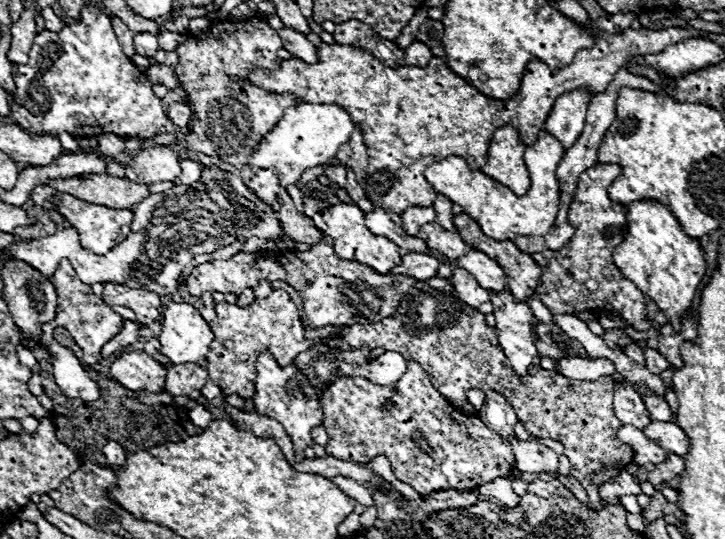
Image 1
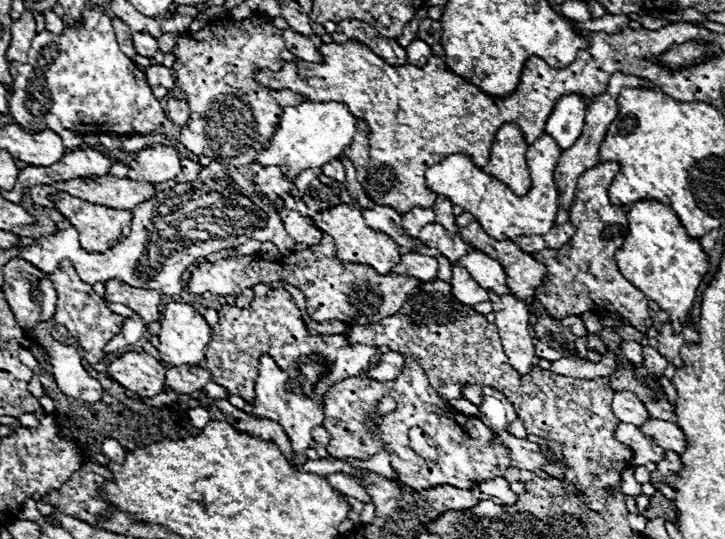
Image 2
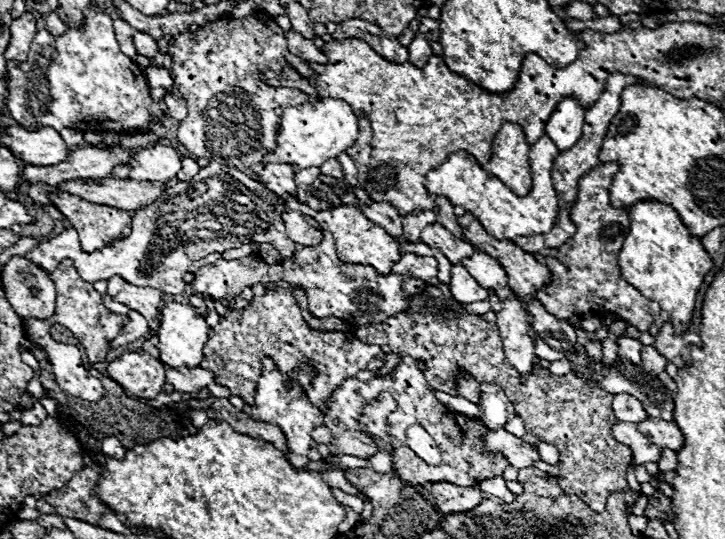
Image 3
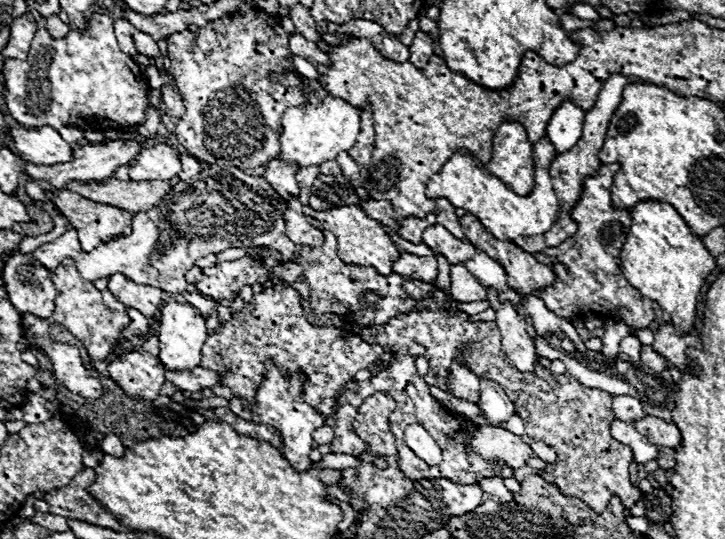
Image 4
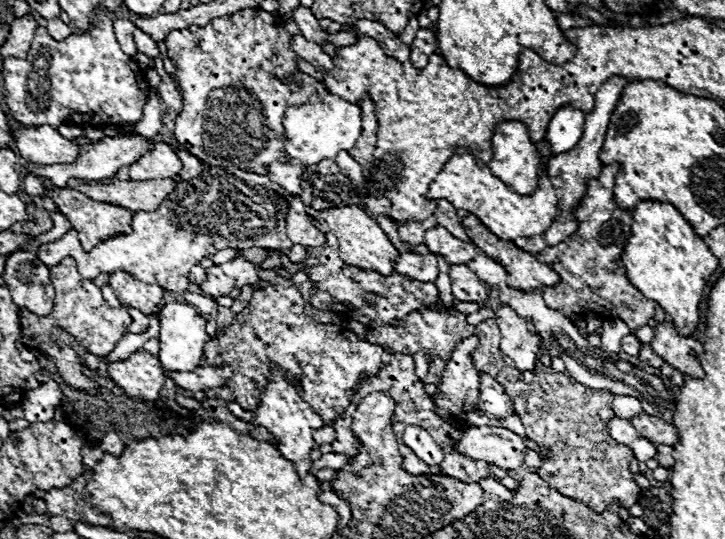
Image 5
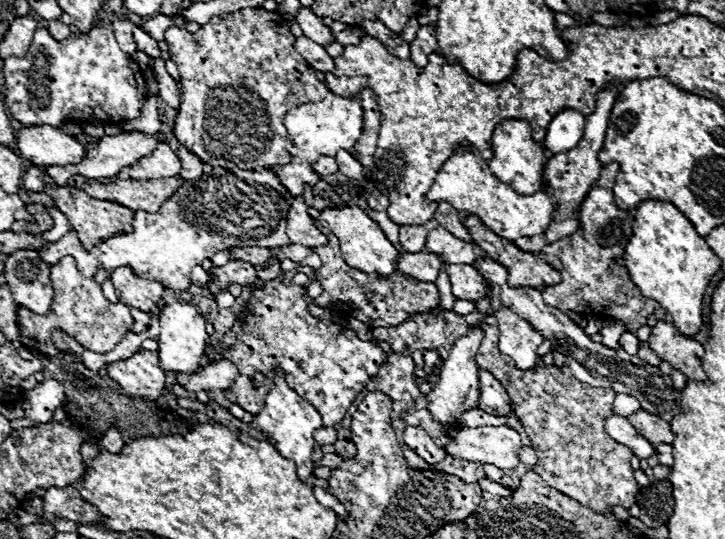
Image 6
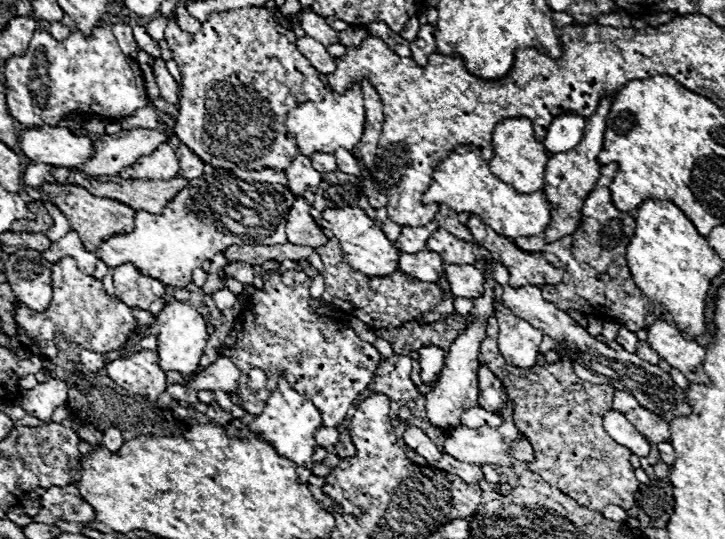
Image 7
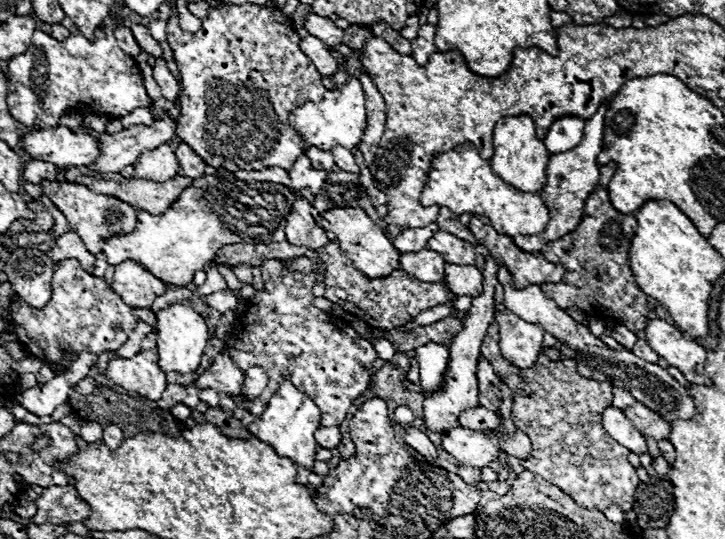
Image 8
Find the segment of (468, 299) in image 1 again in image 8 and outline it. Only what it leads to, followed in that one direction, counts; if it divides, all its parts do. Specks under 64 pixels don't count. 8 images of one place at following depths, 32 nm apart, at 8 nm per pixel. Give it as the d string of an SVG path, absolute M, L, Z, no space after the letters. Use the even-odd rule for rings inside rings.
M446 264L446 276L444 282L456 296L480 296L482 294L482 272L472 266L472 268L460 268L456 264Z

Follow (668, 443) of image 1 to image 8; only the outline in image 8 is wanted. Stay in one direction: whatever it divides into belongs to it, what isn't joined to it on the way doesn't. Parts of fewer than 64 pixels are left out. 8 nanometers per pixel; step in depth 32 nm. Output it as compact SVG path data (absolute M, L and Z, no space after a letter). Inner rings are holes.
M636 402L634 406L628 406L626 416L632 420L632 424L636 426L636 430L644 436L652 436L656 440L664 440L670 434L670 424L664 422L656 412L652 412L648 406L644 406L642 402Z

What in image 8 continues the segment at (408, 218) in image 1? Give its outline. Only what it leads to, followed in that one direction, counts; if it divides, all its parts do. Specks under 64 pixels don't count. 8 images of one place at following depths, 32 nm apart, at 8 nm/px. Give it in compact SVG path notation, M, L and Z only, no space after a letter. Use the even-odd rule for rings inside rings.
M436 222L424 228L414 228L414 230L402 230L392 242L400 252L418 252L426 248L428 240L438 232Z

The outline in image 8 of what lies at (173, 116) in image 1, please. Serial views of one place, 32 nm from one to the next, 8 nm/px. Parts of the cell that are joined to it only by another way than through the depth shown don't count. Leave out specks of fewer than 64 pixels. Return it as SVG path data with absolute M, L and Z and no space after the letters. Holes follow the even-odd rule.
M156 58L156 64L154 64L154 80L158 82L158 86L162 88L162 96L166 100L176 100L178 98L178 92L180 92L180 84L178 80L172 76L172 72L168 70L166 62L162 58Z

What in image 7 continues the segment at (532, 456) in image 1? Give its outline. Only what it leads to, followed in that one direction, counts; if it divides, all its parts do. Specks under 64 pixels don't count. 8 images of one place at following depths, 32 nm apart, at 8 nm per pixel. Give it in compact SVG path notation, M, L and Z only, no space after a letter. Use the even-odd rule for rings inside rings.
M508 400L504 408L504 424L500 428L464 428L458 426L452 430L452 436L444 442L444 452L454 456L466 464L498 464L512 466L512 454L508 452L508 444L516 440L518 428L512 422L512 402Z

